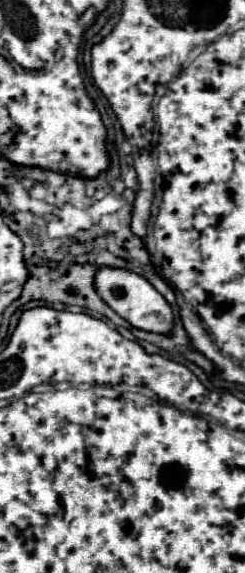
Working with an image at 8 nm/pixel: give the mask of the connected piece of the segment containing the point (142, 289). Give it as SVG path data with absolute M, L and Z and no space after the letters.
M102 268L98 270L96 276L96 288L98 294L106 300L106 304L120 314L124 320L128 320L134 328L138 330L146 330L146 332L154 332L154 334L170 334L174 328L174 312L170 308L170 304L164 300L164 296L160 292L154 290L154 286L128 270L114 270L114 268Z

